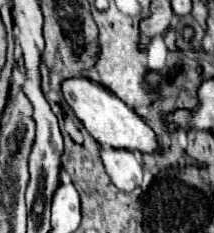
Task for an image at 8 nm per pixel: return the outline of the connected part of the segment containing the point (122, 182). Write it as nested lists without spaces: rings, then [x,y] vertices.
[[[101,148],[103,166],[121,192],[133,192],[143,182],[143,166],[135,152]]]

